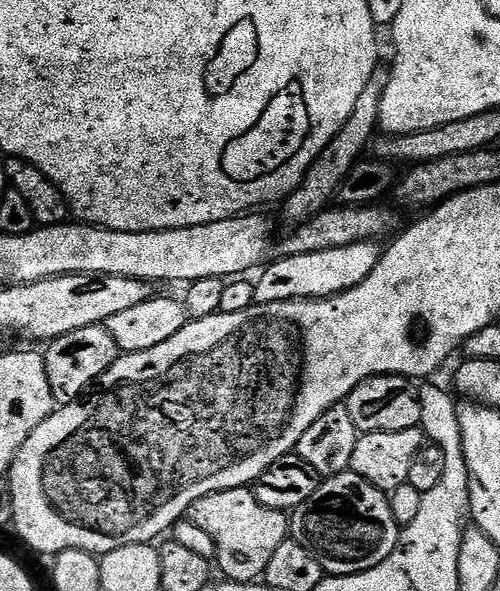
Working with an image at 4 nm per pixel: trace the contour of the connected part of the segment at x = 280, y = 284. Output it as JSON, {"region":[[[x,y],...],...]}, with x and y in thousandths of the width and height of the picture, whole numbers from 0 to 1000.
{"region":[[[726,406],[714,413],[684,416],[682,420],[636,423],[620,430],[546,438],[518,462],[518,465],[522,464],[520,474],[510,475],[510,513],[642,508],[654,501],[672,501],[678,494],[690,494],[722,481],[748,457],[748,450],[760,440],[762,431],[764,420],[758,411]]]}

